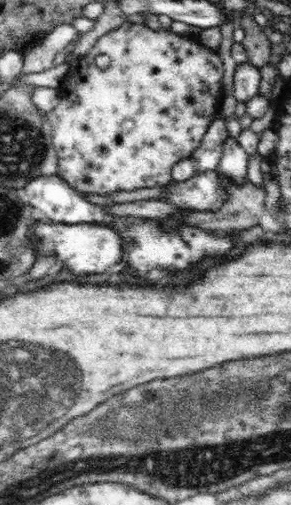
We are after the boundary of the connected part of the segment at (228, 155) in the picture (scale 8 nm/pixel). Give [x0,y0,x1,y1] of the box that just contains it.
[218,137,249,185]

